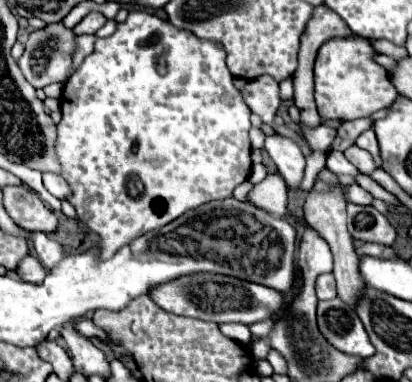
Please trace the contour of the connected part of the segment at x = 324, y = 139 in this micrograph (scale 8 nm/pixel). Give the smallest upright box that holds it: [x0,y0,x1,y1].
[298,122,336,152]

